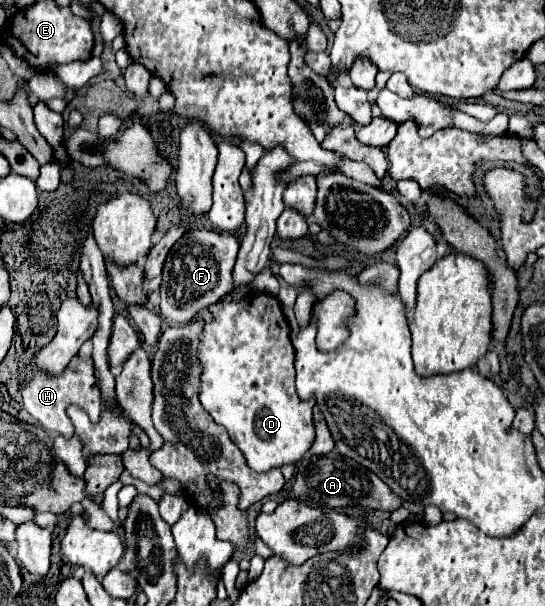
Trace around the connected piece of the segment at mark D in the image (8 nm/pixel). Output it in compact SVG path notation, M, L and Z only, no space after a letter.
M250 292L240 300L222 300L208 308L212 322L204 324L198 348L198 360L202 366L198 398L204 410L226 428L230 440L240 448L246 464L256 472L280 468L284 464L296 464L308 452L314 442L312 408L316 400L300 400L294 386L294 348L290 342L290 328L282 312L280 300L274 294Z

